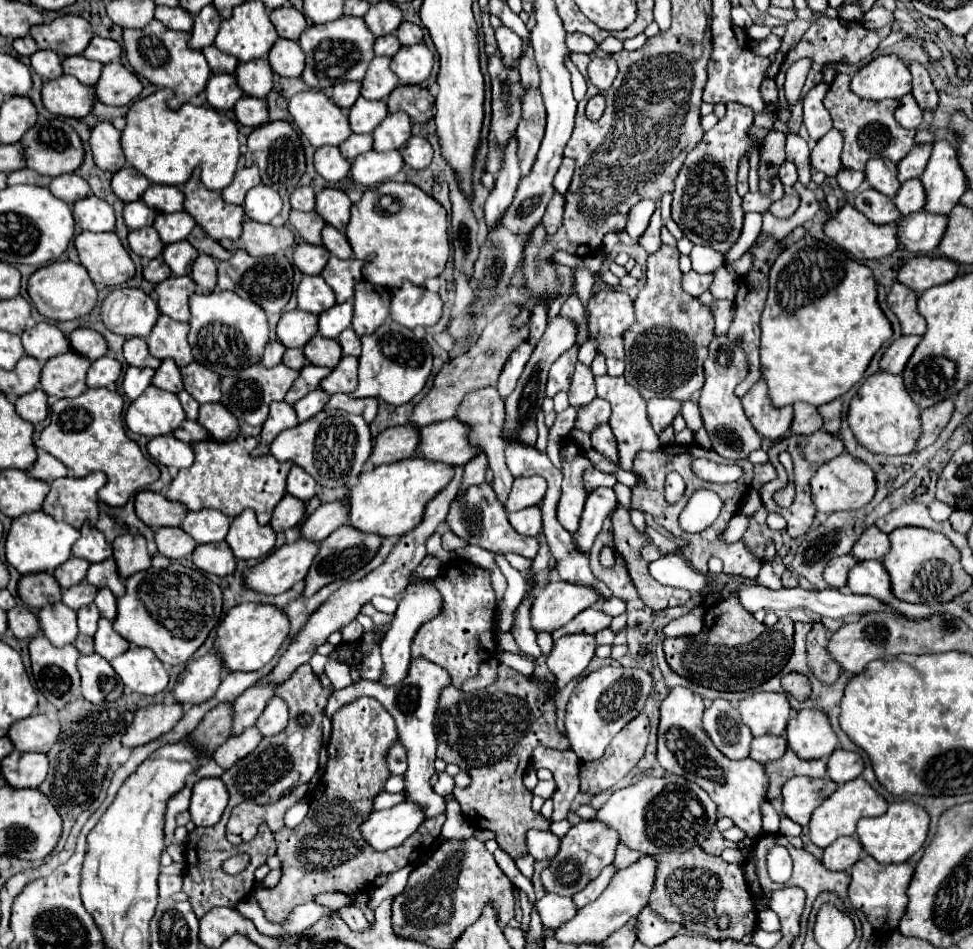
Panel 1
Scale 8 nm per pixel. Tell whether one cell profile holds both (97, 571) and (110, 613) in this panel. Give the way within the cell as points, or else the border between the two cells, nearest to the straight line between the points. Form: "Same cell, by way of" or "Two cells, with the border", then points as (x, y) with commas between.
Two cells, with the border (98, 590), (109, 588), (118, 600)

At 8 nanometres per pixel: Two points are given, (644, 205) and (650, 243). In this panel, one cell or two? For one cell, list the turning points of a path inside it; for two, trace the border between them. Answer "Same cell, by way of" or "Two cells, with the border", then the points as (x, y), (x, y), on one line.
Two cells, with the border (638, 242), (645, 234), (651, 220), (651, 215), (655, 212), (657, 205)

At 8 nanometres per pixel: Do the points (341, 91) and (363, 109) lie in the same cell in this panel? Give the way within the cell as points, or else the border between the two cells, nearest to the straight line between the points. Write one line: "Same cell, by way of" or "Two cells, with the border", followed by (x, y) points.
Two cells, with the border (349, 111), (350, 108), (353, 107), (353, 105), (357, 102), (357, 99), (361, 96)

